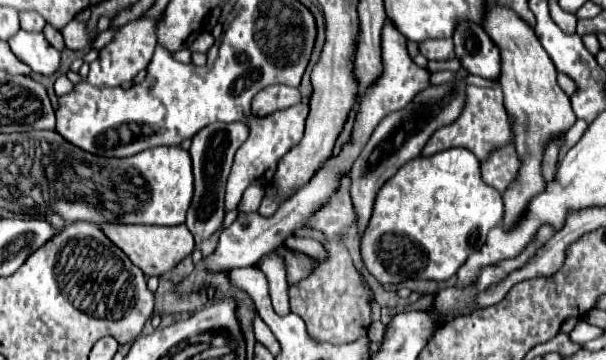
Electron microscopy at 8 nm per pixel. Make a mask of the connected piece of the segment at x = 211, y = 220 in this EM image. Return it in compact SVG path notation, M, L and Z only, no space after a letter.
M215 122L205 126L201 132L195 134L191 144L191 160L193 160L193 178L195 178L195 190L193 200L189 206L189 214L185 220L185 226L195 238L195 244L201 244L207 240L215 230L221 228L225 218L225 182L231 172L233 156L237 148L247 140L249 128L243 122Z

